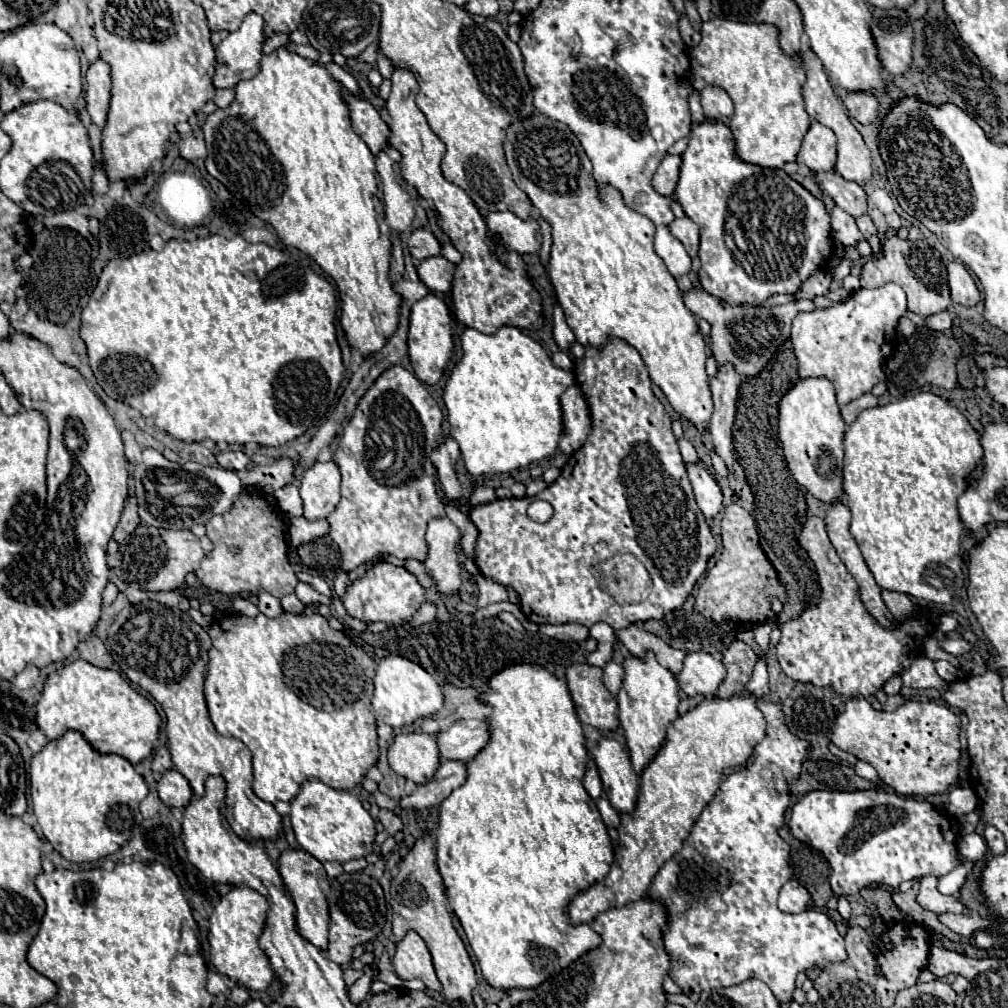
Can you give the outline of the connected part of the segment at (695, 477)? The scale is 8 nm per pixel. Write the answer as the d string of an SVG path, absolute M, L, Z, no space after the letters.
M698 462L688 464L688 478L692 482L694 496L696 496L700 510L704 512L706 520L712 522L712 518L722 508L722 490L720 490L716 478L708 470L704 470Z

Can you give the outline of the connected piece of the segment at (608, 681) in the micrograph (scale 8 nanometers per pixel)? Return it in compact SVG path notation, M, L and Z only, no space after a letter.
M610 660L610 662L604 666L602 682L604 682L604 686L610 690L610 694L616 696L618 690L620 690L620 686L622 686L622 666Z

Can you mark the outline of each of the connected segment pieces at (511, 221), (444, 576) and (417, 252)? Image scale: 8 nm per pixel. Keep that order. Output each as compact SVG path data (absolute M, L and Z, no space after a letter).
M490 212L486 216L490 234L502 234L502 242L508 250L518 254L532 254L540 250L542 232L534 218L522 220L512 212Z
M434 518L428 522L428 556L424 560L424 570L434 580L436 592L442 596L454 596L460 590L462 566L458 540L460 530L448 518Z
M418 228L418 230L412 230L408 238L408 250L416 260L424 260L428 256L440 254L440 242L432 236L432 232Z

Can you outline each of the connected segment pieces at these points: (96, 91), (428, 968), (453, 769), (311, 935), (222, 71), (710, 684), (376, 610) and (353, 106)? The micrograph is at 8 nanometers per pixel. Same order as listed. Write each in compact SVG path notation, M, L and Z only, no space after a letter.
M96 60L94 64L90 64L88 72L86 72L86 110L90 120L104 128L106 124L106 114L110 110L110 66L104 60Z
M410 930L404 936L404 940L398 944L396 954L392 958L392 966L400 978L404 978L404 980L418 978L426 984L430 994L440 992L440 982L436 978L430 952L428 952L424 940L414 930Z
M442 760L440 768L434 772L434 776L416 788L414 794L402 796L398 802L400 810L424 810L432 808L442 802L454 788L458 788L466 780L466 768L462 762L454 760Z
M284 850L278 858L278 870L284 878L284 884L288 886L292 900L296 904L296 924L300 934L312 942L318 948L326 948L328 944L328 902L326 902L326 894L330 890L328 884L328 876L322 868L322 864L308 852L304 850Z
M248 14L242 26L228 34L216 48L214 88L234 88L236 82L258 74L262 44L262 18L258 14Z
M690 652L684 658L682 670L676 674L678 686L688 694L714 696L718 684L726 678L726 668L720 660L706 652Z
M378 562L374 564L372 570L366 572L362 580L356 580L346 588L346 594L340 598L340 602L344 604L346 614L352 618L358 618L364 622L398 624L412 618L412 614L420 608L420 604L424 602L424 588L402 566Z
M342 90L342 100L350 108L350 118L352 118L352 128L354 132L368 144L372 154L378 154L386 144L388 144L388 126L376 112L376 108L366 102L360 96L350 94L348 90Z

